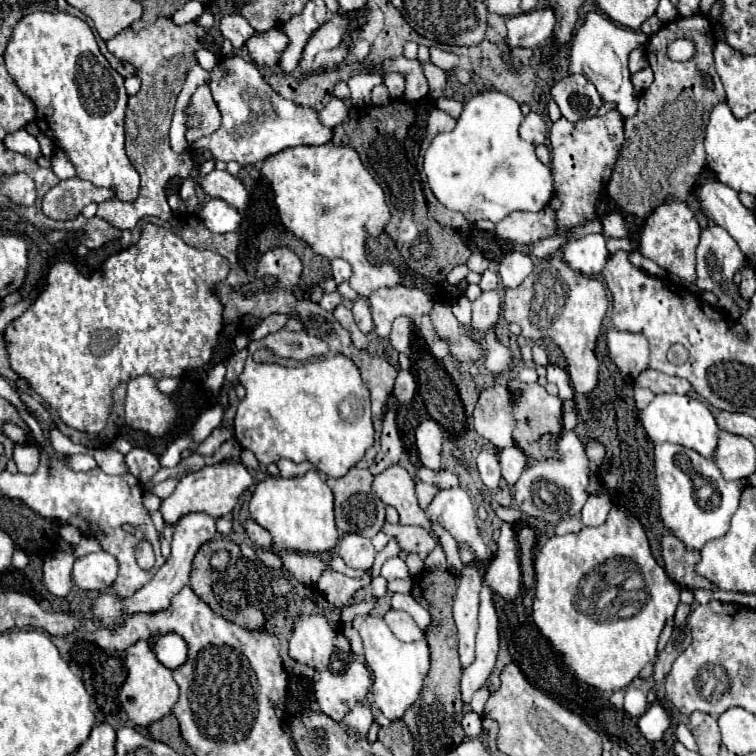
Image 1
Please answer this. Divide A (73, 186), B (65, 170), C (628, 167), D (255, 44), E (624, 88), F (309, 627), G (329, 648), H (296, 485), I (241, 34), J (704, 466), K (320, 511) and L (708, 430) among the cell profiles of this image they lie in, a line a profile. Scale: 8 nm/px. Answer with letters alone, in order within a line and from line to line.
A
B
C
D
E
F G
H K
I
J
L

